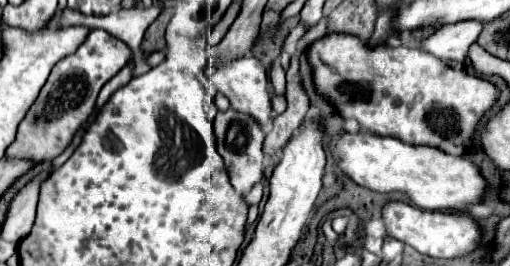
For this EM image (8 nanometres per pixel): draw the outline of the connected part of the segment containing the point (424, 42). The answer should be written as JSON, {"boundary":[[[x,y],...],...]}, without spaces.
{"boundary":[[[474,20],[466,24],[452,24],[450,28],[440,28],[438,32],[422,38],[418,46],[440,60],[456,60],[464,62],[466,52],[472,42],[476,42],[482,24],[474,24]]]}

